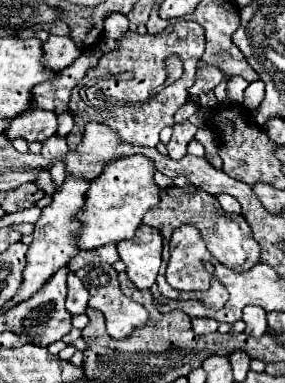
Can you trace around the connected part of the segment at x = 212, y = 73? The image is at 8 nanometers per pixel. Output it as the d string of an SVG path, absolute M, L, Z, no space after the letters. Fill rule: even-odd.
M201 63L197 65L197 77L195 77L195 83L193 87L189 87L189 95L191 97L199 97L201 93L207 93L207 91L213 91L223 79L223 73L219 71L219 67L203 67Z

